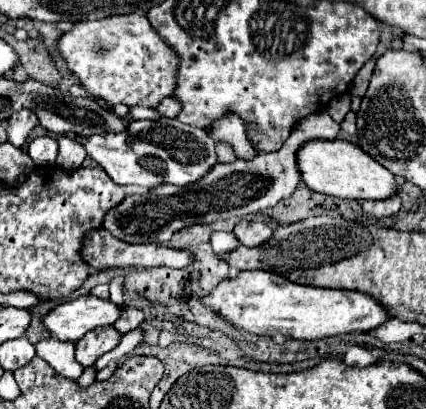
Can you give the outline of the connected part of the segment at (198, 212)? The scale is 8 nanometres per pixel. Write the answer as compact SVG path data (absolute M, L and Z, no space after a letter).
M326 111L312 113L310 117L304 117L304 121L296 123L288 141L284 141L284 145L276 153L260 153L252 161L238 159L234 163L216 163L210 173L206 173L192 185L158 185L146 195L124 197L124 201L116 205L116 209L112 209L108 217L104 217L104 229L126 243L166 243L172 239L172 233L184 227L208 225L220 219L260 213L290 197L302 183L296 165L298 149L314 139L336 139L338 131L340 125L332 121Z

